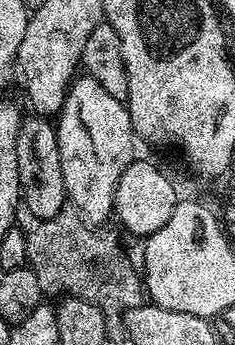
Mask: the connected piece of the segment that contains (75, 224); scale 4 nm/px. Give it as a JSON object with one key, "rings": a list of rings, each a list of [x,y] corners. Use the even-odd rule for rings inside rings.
{"rings":[[[20,208],[16,212],[18,229],[26,236],[27,265],[32,267],[34,276],[38,276],[38,284],[45,295],[71,296],[90,300],[90,304],[98,307],[104,315],[123,316],[135,306],[141,305],[146,298],[146,287],[142,281],[141,271],[128,259],[120,238],[111,230],[111,225],[89,226],[75,209],[65,208],[53,218],[39,218],[34,212]]]}

